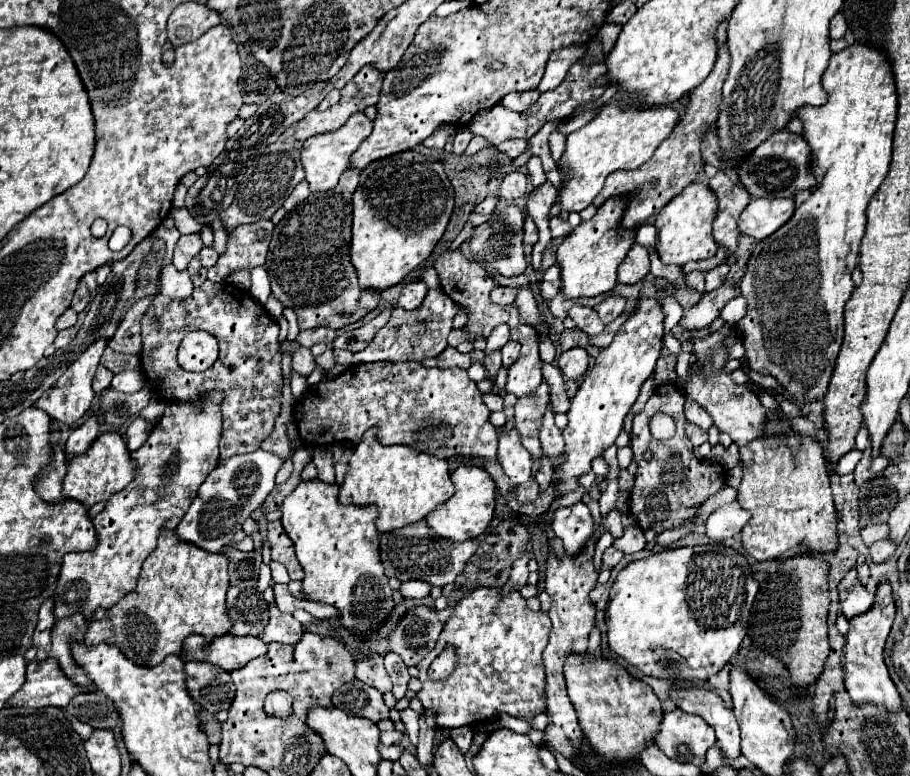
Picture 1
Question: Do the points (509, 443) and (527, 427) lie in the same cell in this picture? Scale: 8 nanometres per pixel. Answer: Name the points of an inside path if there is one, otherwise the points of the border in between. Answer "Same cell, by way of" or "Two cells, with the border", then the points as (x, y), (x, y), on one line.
Two cells, with the border (511, 429), (517, 432), (523, 447), (533, 457), (532, 478)

